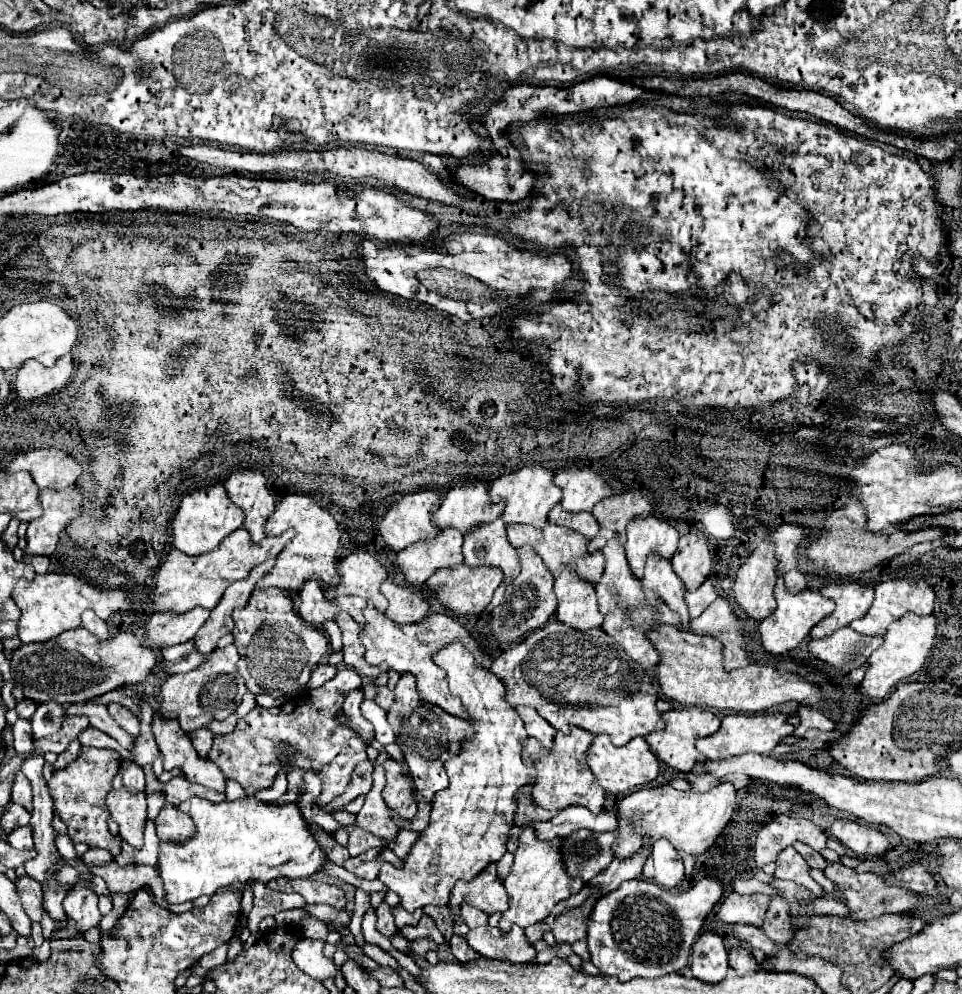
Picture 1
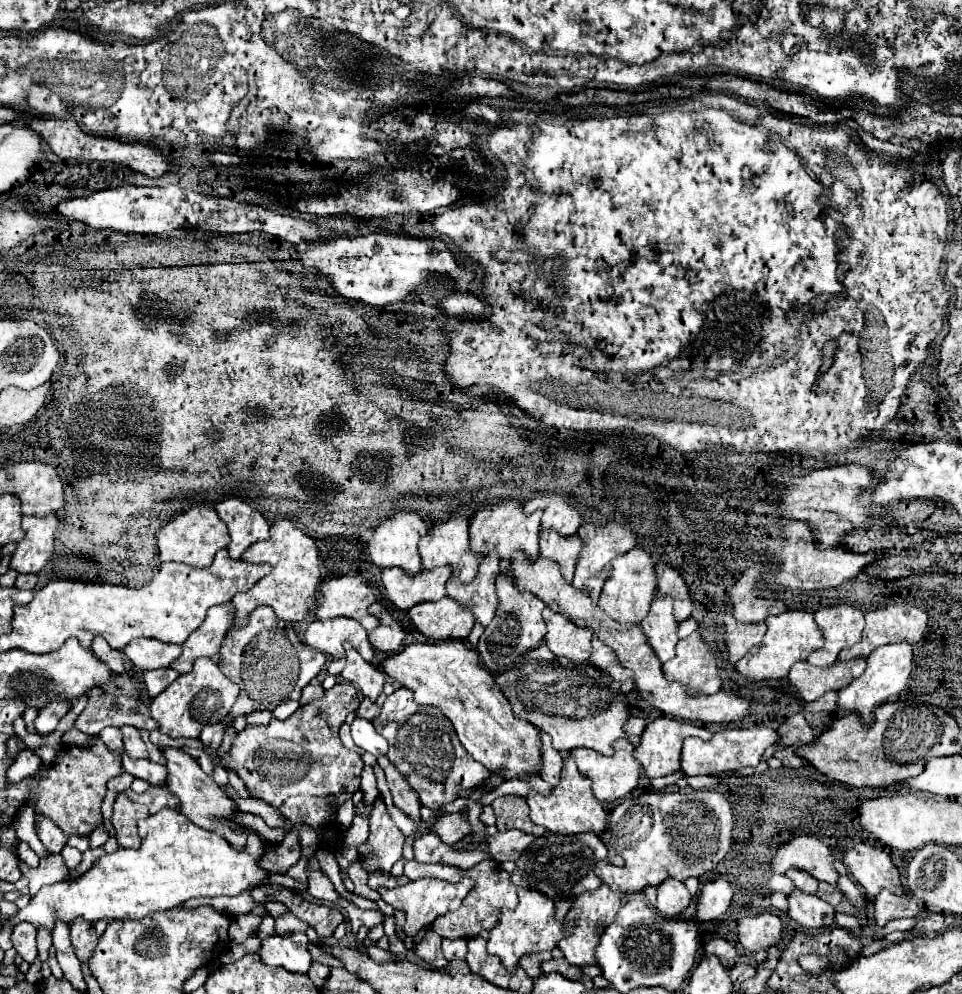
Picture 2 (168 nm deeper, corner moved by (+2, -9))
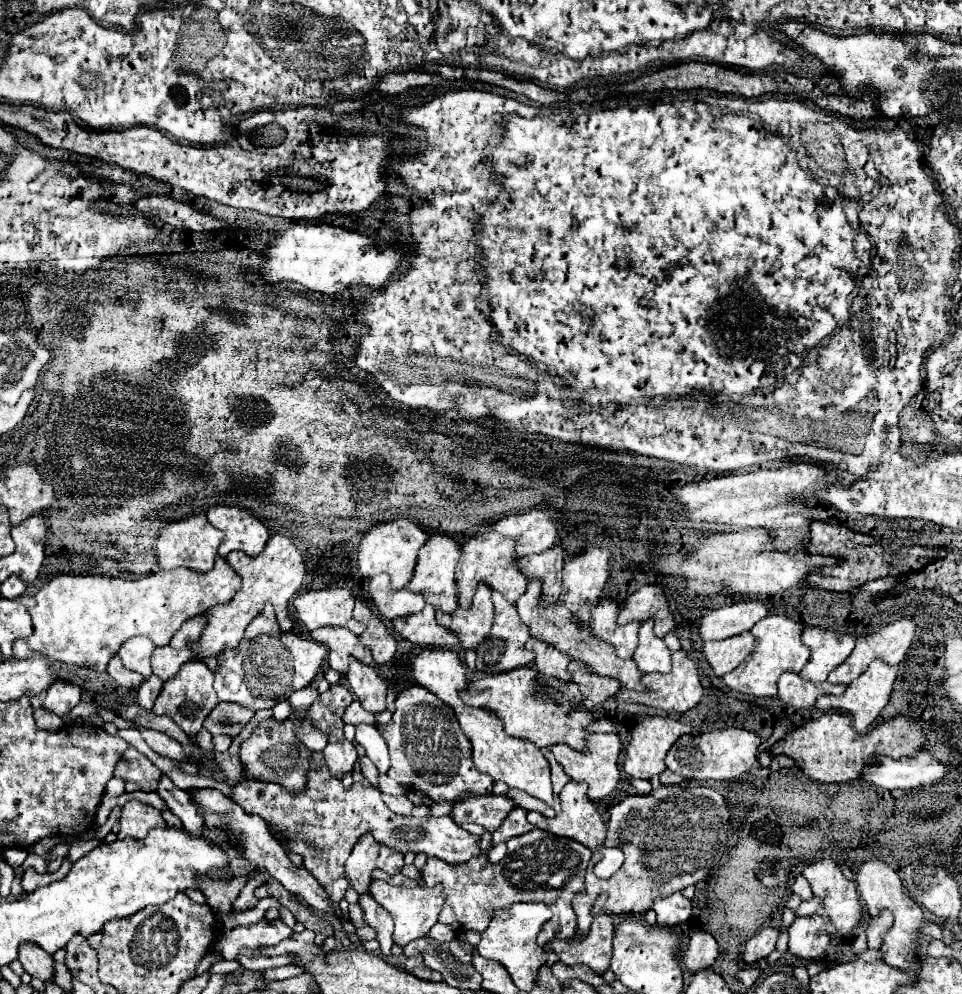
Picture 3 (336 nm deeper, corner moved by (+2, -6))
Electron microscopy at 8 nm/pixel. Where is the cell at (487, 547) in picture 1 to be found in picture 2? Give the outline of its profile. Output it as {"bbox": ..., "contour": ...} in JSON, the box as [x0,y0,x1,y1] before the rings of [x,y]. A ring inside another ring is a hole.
{"bbox":[446,553,498,627],"contour":[[[490,553],[478,569],[476,579],[470,585],[462,585],[458,579],[448,579],[446,583],[446,597],[456,599],[456,603],[460,603],[462,607],[472,607],[474,615],[476,615],[476,623],[480,623],[482,627],[488,627],[488,623],[494,619],[496,607],[498,607],[498,599],[496,599],[496,589],[494,589],[494,581],[498,575],[498,555]]]}

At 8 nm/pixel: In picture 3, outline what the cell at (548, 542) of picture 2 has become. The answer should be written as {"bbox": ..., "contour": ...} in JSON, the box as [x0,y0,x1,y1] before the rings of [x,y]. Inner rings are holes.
{"bbox":[520,546,566,604],"contour":[[[554,546],[542,554],[530,554],[520,558],[520,570],[528,578],[540,578],[544,582],[544,604],[552,604],[558,600],[562,592],[562,568],[564,568],[566,550],[562,546]]]}

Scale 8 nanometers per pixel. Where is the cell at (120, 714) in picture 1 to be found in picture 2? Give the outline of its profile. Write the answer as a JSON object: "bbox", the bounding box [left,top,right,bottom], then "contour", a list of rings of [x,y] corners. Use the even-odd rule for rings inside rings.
{"bbox":[122,727,148,759],"contour":[[[122,727],[124,735],[124,751],[132,759],[148,759],[148,751],[144,741],[140,739],[140,731],[136,727]]]}

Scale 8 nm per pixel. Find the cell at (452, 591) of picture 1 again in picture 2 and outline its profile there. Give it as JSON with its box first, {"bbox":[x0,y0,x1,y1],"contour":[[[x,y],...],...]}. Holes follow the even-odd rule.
{"bbox":[408,597,474,639],"contour":[[[442,597],[438,603],[418,603],[408,611],[418,633],[432,639],[466,639],[474,627],[472,609]]]}

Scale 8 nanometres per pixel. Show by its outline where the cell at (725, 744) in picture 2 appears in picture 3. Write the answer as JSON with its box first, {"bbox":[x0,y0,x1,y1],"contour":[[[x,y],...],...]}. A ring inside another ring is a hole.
{"bbox":[666,728,762,781],"contour":[[[728,728],[728,730],[712,730],[698,736],[680,736],[676,744],[668,750],[666,766],[686,778],[694,780],[732,781],[740,774],[758,766],[758,748],[762,740],[758,734],[742,730],[742,728]]]}

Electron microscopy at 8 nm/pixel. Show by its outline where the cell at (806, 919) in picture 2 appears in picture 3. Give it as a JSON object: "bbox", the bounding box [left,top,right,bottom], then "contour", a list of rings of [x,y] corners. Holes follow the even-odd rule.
{"bbox":[788,916,830,960],"contour":[[[798,916],[788,926],[788,950],[802,960],[818,960],[824,956],[830,934],[828,920],[824,916]]]}

